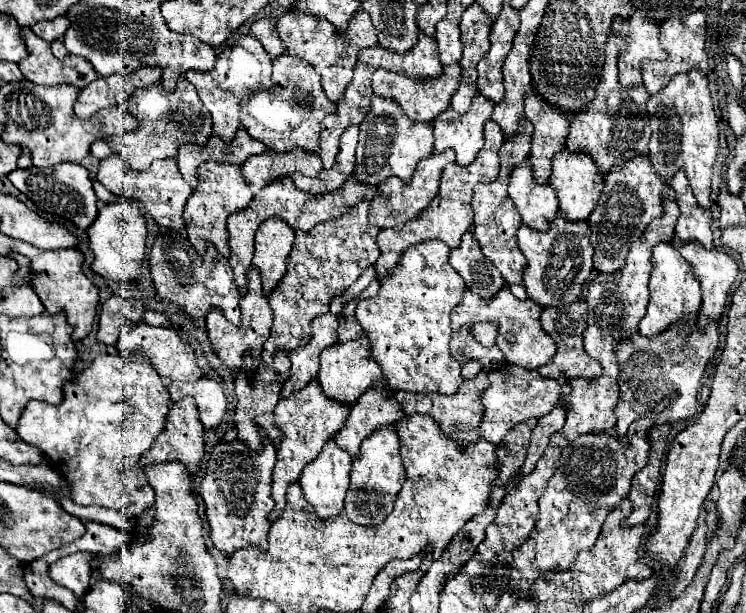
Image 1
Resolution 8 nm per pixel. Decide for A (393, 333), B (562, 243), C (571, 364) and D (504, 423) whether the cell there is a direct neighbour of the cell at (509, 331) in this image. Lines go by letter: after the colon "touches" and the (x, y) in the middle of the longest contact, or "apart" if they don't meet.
A: touches (453, 309)
B: touches (535, 302)
C: touches (550, 337)
D: touches (520, 366)

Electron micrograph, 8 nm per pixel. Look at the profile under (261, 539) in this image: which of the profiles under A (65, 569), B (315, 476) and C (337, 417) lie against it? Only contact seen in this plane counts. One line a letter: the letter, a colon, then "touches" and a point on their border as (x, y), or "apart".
A: apart
B: apart
C: touches (271, 488)

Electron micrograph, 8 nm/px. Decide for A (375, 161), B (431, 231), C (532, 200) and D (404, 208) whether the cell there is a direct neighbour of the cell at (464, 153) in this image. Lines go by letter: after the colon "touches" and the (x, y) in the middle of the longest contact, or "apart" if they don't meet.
A: touches (432, 137)
B: touches (479, 151)
C: apart
D: touches (446, 151)

